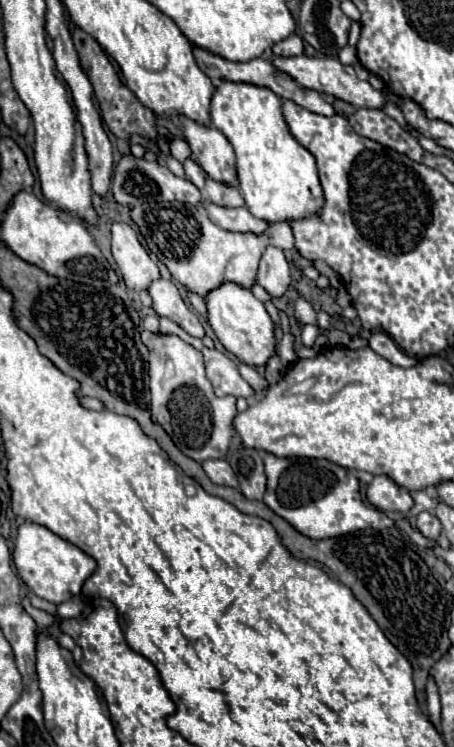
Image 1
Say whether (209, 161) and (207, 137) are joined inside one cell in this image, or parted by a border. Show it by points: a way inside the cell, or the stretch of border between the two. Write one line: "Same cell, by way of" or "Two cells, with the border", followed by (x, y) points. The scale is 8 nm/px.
Same cell, by way of (209, 149)

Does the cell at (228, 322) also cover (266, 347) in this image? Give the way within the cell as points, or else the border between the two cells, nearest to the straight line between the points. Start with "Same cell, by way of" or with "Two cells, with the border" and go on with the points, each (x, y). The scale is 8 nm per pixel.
Same cell, by way of (241, 324)

